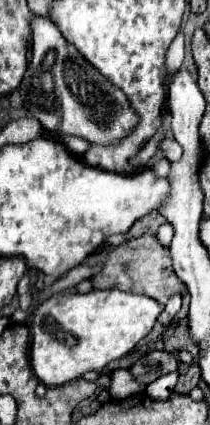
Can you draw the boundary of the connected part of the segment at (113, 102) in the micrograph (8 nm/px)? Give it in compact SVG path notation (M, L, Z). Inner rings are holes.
M35 16L33 28L33 56L25 78L19 86L23 104L29 116L37 118L47 132L59 132L65 136L77 136L89 144L119 144L139 122L139 116L129 106L127 96L113 88L111 80L95 72L81 52L69 46L59 28L49 20Z

